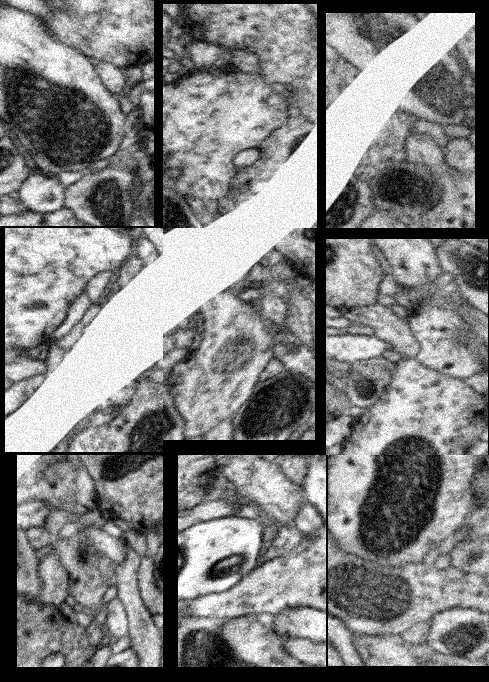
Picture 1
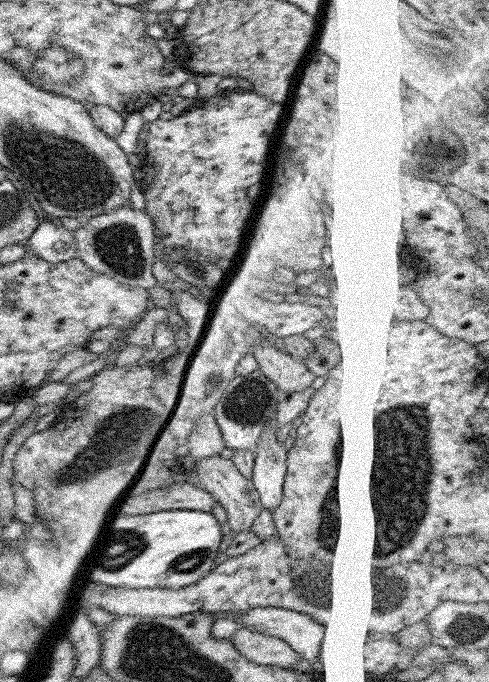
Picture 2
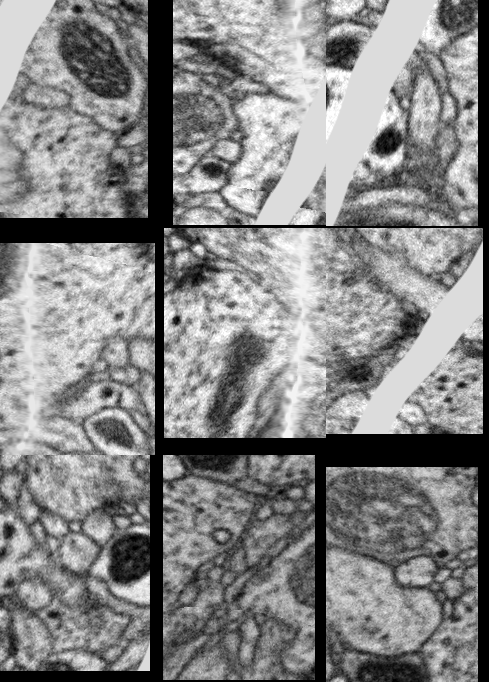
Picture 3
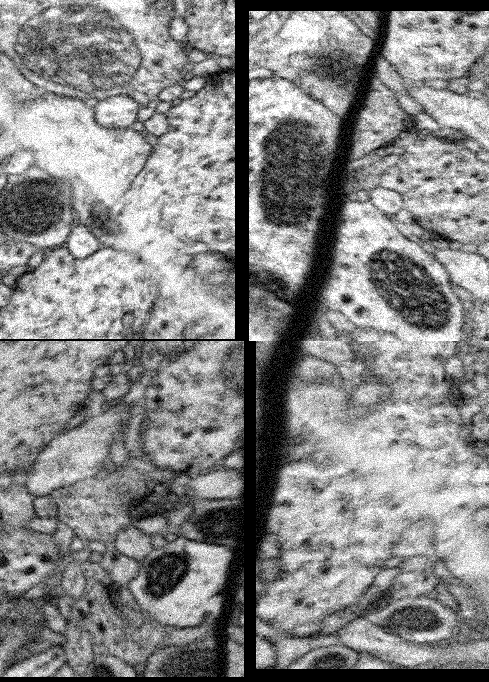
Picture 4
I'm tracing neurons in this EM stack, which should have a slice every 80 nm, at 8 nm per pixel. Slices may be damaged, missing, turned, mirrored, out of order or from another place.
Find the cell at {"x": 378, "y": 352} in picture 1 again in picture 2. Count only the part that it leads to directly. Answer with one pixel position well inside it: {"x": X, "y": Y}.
{"x": 283, "y": 320}

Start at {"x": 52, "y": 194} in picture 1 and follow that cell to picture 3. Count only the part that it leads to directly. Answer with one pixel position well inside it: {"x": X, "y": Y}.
{"x": 169, "y": 465}

